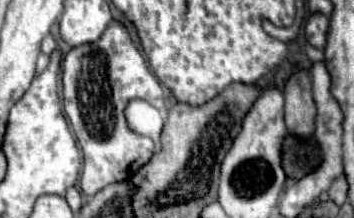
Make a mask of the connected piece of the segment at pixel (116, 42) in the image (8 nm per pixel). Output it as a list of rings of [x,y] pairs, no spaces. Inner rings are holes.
[[[116,20],[108,24],[98,42],[76,46],[62,58],[62,80],[64,110],[84,152],[80,188],[86,196],[94,196],[106,184],[128,180],[152,158],[154,142],[146,136],[132,134],[124,118],[124,108],[132,98],[148,98],[154,108],[164,110],[164,92],[134,46],[128,28]]]

